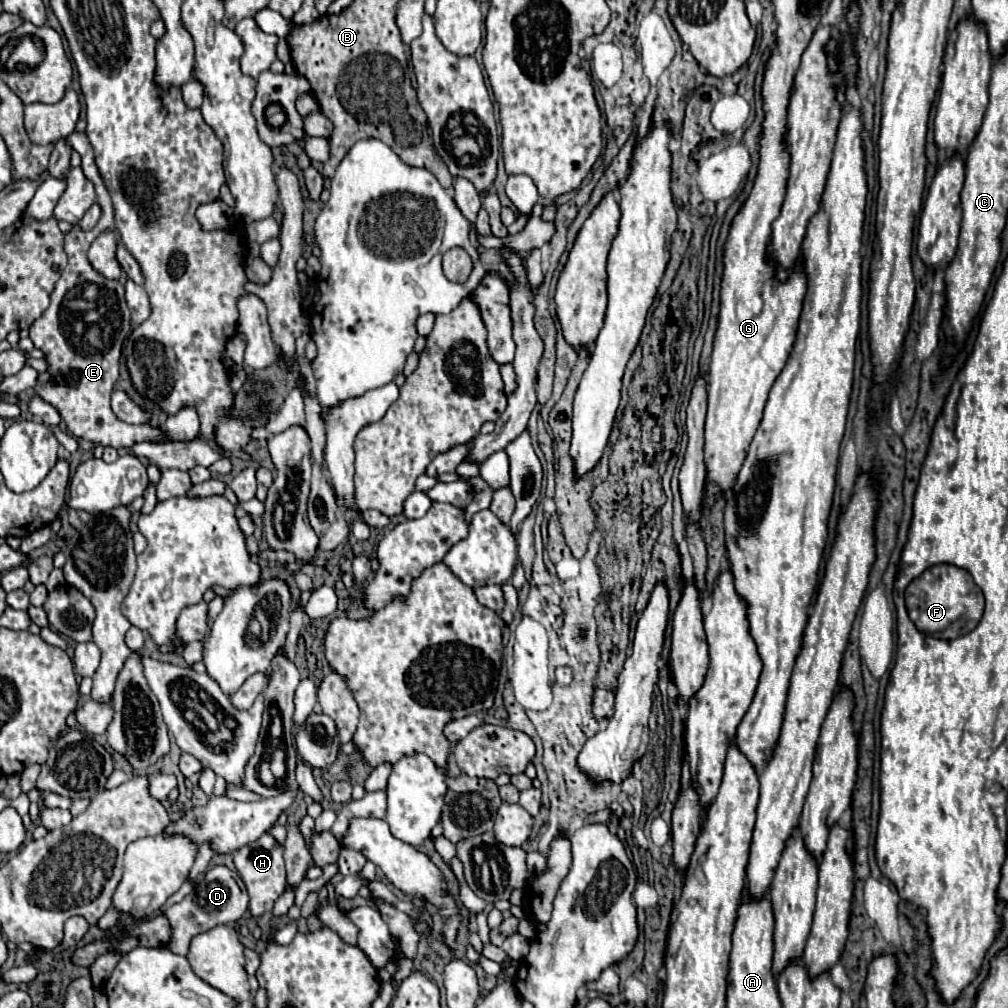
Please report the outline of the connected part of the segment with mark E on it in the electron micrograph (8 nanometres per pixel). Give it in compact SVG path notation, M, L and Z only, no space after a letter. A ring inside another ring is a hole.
M73 132L71 136L67 136L67 142L73 150L81 154L81 168L85 176L95 184L97 204L103 208L103 214L93 230L81 232L75 226L69 234L65 234L65 252L69 256L67 268L63 270L51 294L49 310L29 330L35 348L43 350L49 362L49 370L45 374L39 374L37 394L59 410L69 432L75 438L113 448L131 448L139 442L171 442L171 436L163 428L151 424L133 426L121 422L111 410L113 384L119 378L121 348L127 336L131 334L131 320L123 284L119 280L109 280L97 270L93 270L87 258L87 250L93 244L93 240L101 234L101 230L109 230L115 226L113 206L103 178L95 166L93 150L85 132Z

